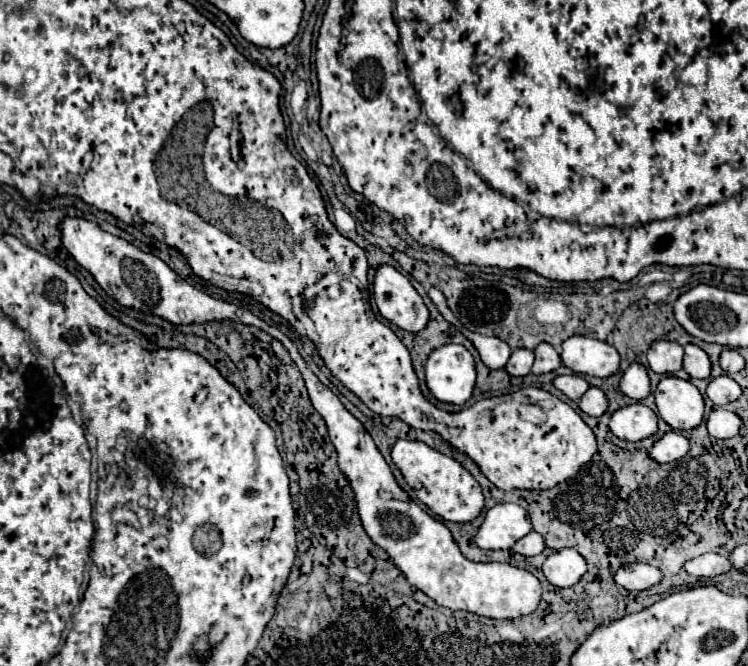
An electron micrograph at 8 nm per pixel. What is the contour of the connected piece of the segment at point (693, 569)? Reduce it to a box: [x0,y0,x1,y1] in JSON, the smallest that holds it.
[685,553,731,577]

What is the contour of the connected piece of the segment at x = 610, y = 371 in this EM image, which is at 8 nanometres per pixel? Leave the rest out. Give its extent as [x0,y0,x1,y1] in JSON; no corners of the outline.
[561,335,619,377]

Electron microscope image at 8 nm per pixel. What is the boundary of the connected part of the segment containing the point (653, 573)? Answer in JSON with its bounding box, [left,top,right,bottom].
[615,563,663,591]

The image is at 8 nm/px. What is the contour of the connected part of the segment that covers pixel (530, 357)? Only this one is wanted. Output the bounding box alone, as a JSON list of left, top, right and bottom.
[505,349,535,377]

